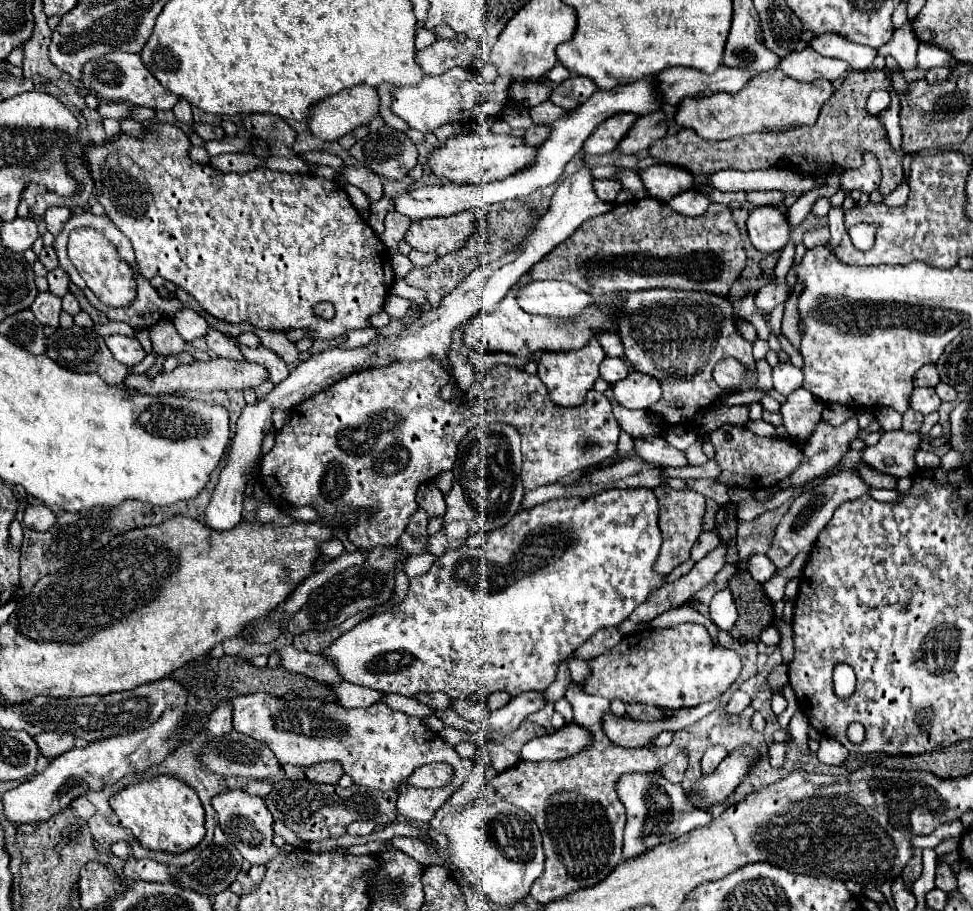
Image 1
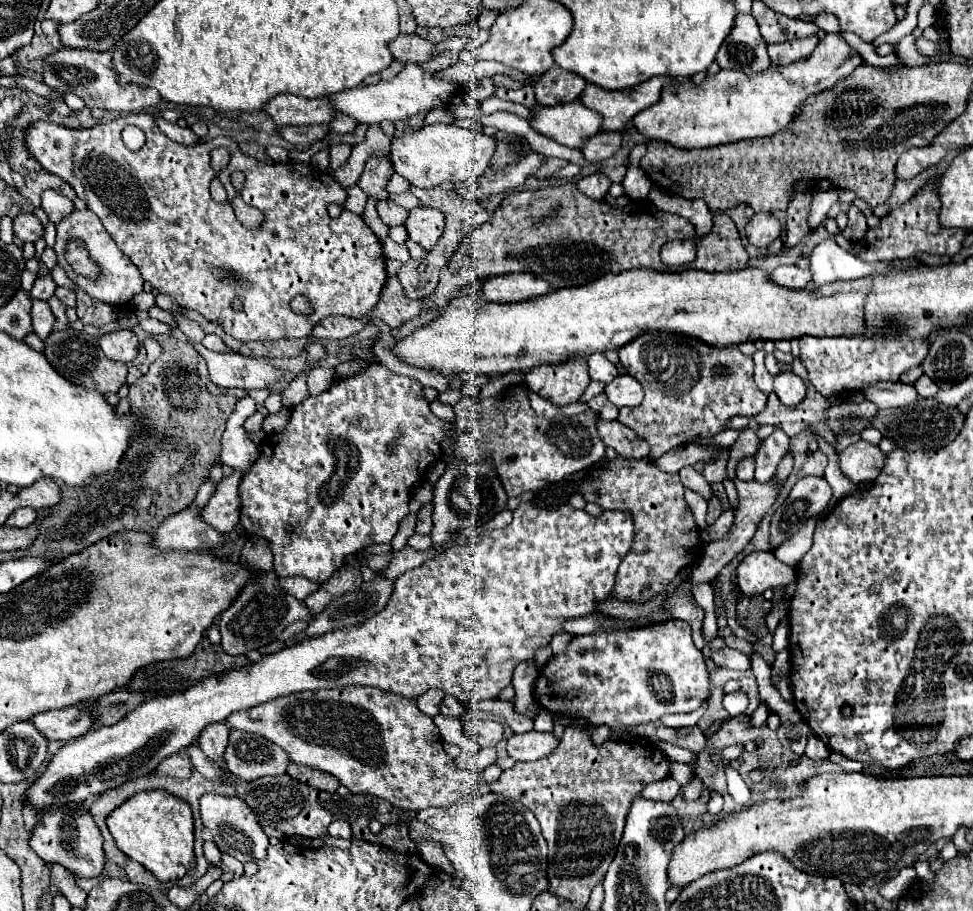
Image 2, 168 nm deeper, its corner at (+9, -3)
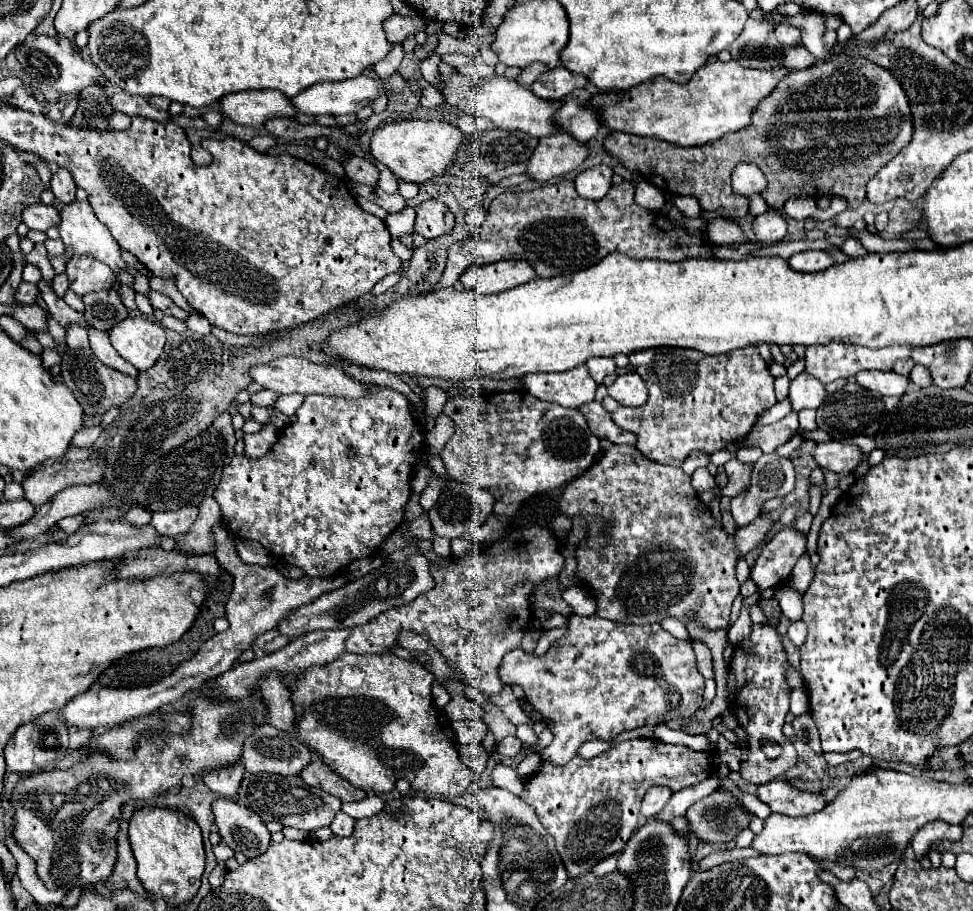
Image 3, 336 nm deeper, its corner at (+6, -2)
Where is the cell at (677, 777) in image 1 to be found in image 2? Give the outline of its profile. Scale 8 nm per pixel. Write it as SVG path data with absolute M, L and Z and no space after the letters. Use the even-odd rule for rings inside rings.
M667 776L665 780L659 780L659 782L653 782L653 784L647 784L641 792L641 796L649 798L649 800L661 800L661 802L671 802L675 798L675 794L679 792L679 782L671 776Z

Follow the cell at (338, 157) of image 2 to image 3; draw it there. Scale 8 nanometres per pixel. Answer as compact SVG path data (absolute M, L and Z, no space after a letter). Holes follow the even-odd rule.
M350 155L342 163L342 167L346 171L346 177L354 183L362 183L362 185L376 185L378 183L378 169L362 157Z

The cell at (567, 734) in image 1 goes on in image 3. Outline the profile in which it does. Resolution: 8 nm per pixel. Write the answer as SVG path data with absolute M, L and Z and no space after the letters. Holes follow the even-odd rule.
M512 735L504 737L496 747L496 751L504 757L514 757L514 755L520 753L520 749L522 749L522 741L518 737L512 737Z

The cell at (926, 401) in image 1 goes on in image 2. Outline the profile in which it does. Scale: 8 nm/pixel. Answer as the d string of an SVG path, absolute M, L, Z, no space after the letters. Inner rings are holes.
M881 382L863 390L865 398L877 404L879 408L903 408L917 402L917 390L911 384L903 382Z

